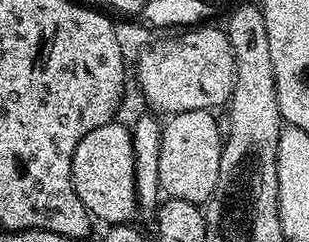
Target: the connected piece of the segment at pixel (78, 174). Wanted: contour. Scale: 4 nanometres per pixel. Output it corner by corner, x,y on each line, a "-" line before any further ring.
117,120
88,131
72,155
72,183
80,203
90,213
91,218
106,221
107,226
125,225
133,222
140,213
136,195
136,159
134,158
134,135
129,128
118,125

